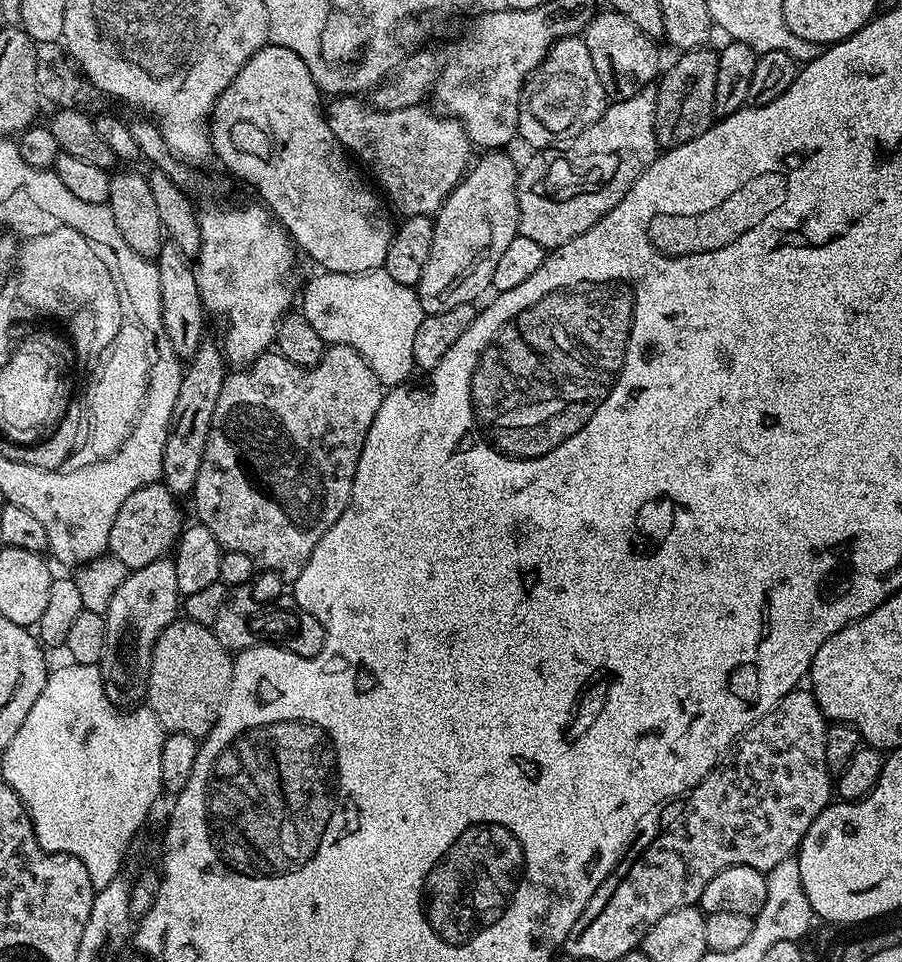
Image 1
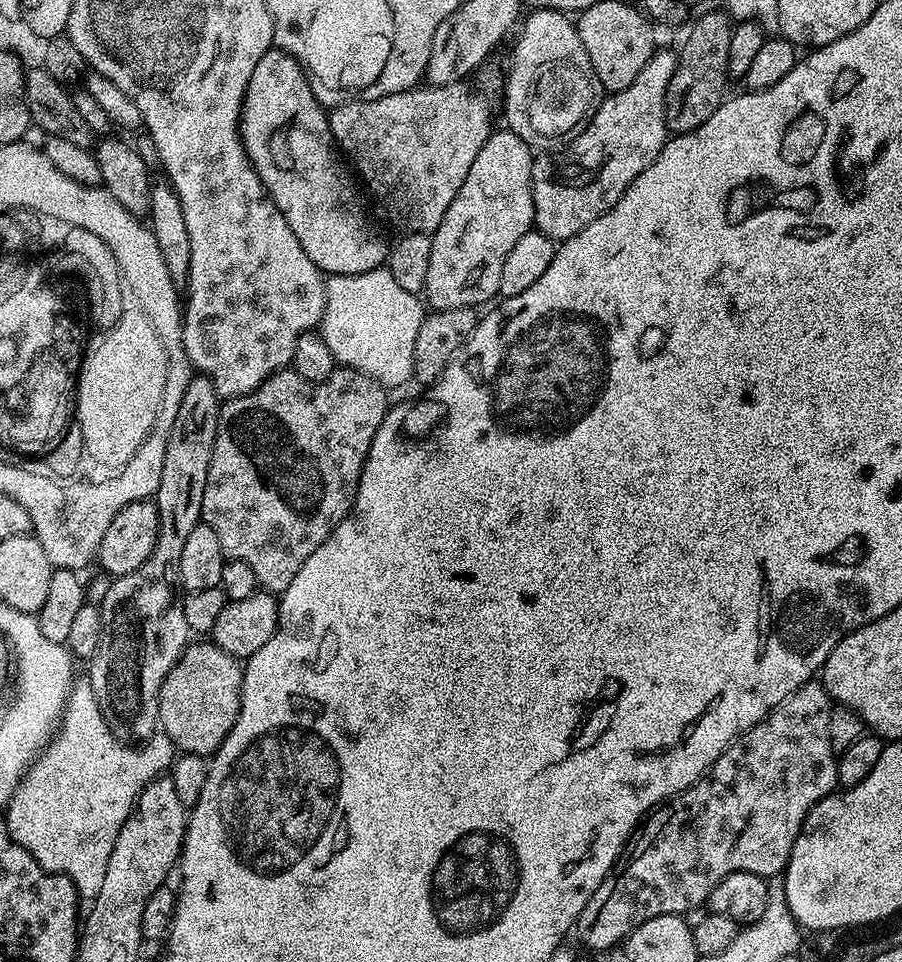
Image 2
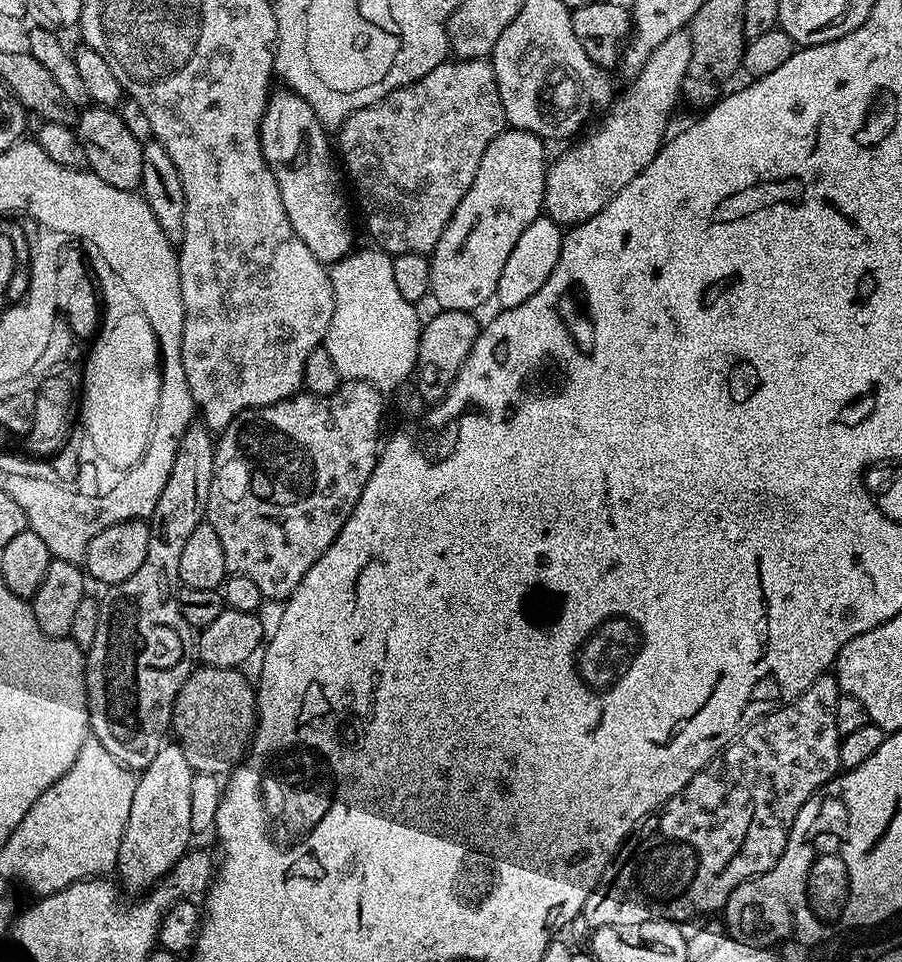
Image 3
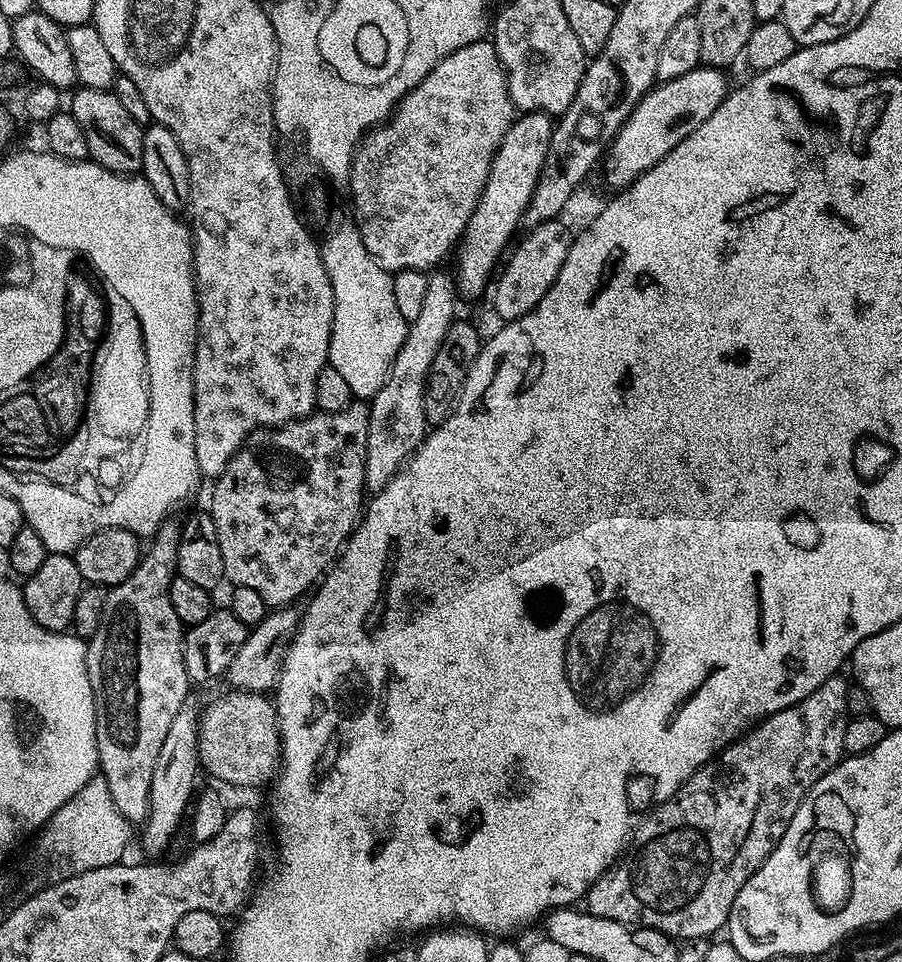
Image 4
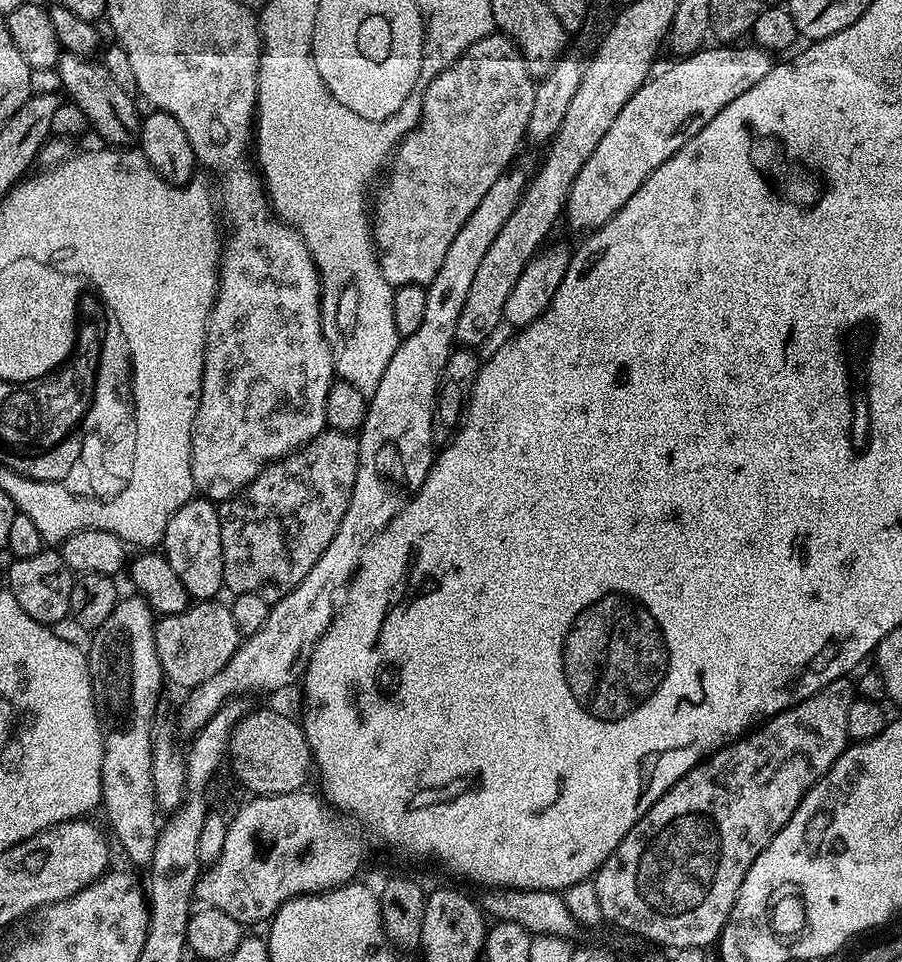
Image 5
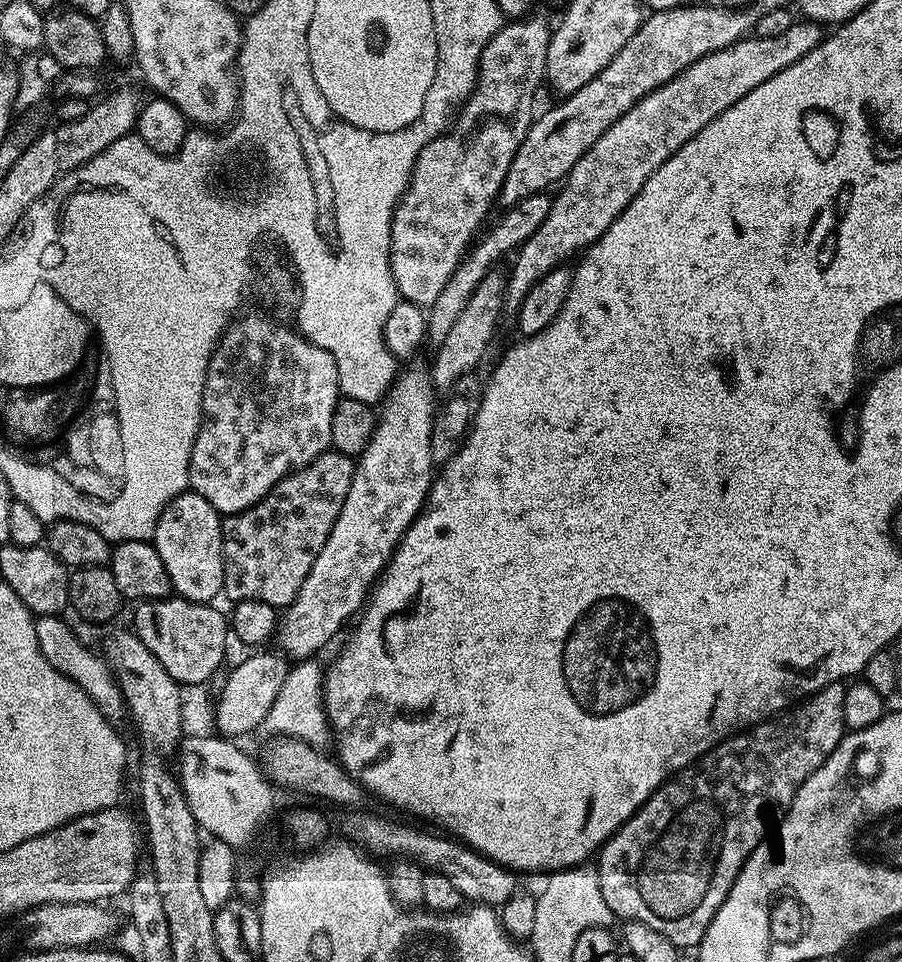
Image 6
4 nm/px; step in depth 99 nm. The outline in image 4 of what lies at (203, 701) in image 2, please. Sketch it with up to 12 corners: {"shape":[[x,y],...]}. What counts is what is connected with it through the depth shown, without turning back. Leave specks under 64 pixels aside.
{"shape":[[227,691],[200,713],[200,767],[236,788],[280,766],[275,703]]}

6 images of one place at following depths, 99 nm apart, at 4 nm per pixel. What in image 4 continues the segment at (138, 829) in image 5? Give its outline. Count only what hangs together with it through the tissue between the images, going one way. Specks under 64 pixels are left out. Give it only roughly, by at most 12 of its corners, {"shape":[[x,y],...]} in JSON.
{"shape":[[180,524],[107,589],[87,641],[99,775],[143,825],[189,699]]}

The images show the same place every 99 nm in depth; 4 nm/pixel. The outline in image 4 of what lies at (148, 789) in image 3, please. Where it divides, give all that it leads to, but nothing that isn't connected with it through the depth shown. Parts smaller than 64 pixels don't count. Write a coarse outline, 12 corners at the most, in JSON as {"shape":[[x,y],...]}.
{"shape":[[185,700],[162,741],[140,844],[149,857],[185,823],[201,771],[201,705]]}

